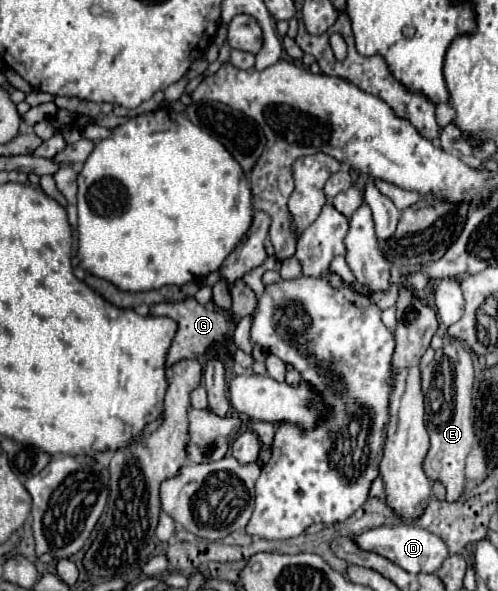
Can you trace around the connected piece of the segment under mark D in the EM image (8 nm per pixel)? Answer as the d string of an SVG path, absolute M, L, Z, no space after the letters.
M387 526L387 528L375 528L375 530L367 530L359 536L355 536L355 542L363 548L363 550L369 550L369 552L377 552L381 556L385 556L387 560L399 564L403 570L411 572L411 574L419 574L419 572L425 572L425 574L435 574L441 566L443 566L443 560L447 560L449 556L449 548L447 544L431 534L429 530L421 528L421 526Z

